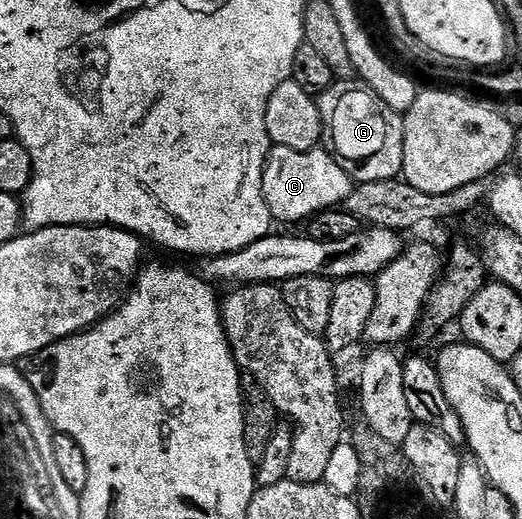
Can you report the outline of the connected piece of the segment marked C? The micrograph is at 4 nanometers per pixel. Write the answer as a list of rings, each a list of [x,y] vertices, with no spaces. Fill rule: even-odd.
[[[273,145],[264,165],[262,190],[266,204],[277,223],[303,223],[324,210],[343,207],[352,191],[354,179],[348,175],[340,159],[325,150],[317,148],[298,152],[294,148]]]

